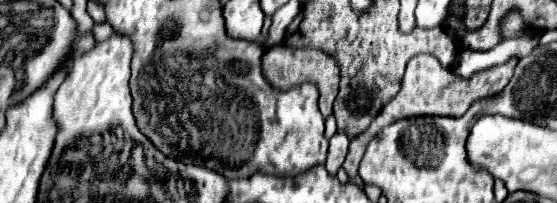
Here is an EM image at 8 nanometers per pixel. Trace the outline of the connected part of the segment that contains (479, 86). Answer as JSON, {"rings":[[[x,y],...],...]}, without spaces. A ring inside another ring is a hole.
{"rings":[[[429,54],[413,56],[409,60],[409,64],[407,64],[407,72],[403,76],[403,86],[401,86],[399,94],[381,110],[381,114],[375,118],[373,126],[369,126],[365,132],[361,132],[361,136],[357,136],[357,138],[351,140],[349,154],[347,154],[345,162],[343,162],[343,168],[347,170],[347,174],[351,178],[355,178],[359,162],[361,162],[361,158],[365,154],[365,148],[371,142],[371,138],[383,126],[387,126],[387,124],[391,124],[395,120],[413,118],[413,116],[451,116],[451,118],[459,118],[459,116],[463,116],[469,110],[469,106],[473,102],[497,96],[509,84],[517,62],[519,62],[517,58],[511,58],[507,64],[491,66],[487,70],[481,70],[481,72],[473,74],[469,80],[463,80],[463,78],[457,78],[455,74],[451,74],[451,70],[441,68],[441,64],[437,64],[437,60],[433,56],[429,56]]]}

